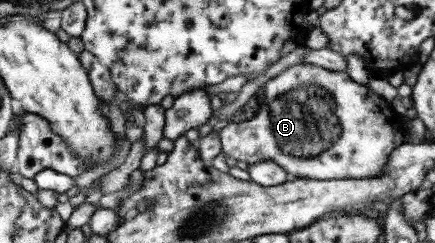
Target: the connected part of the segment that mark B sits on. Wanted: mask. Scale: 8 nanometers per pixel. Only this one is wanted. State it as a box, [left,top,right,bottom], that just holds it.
[219,63,409,180]

